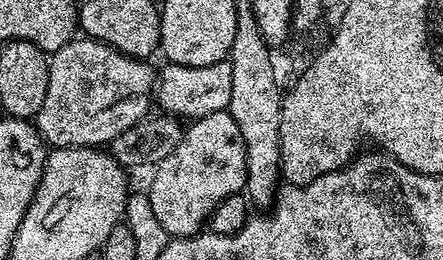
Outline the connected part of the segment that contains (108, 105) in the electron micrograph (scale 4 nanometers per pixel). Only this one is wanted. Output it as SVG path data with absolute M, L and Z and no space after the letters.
M76 38L61 46L49 56L49 90L45 90L45 103L33 123L51 148L90 148L110 145L117 134L129 130L153 108L153 93L157 88L157 72L146 59L127 56L99 40Z

